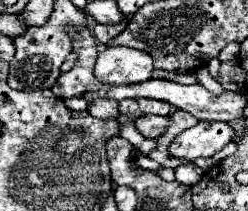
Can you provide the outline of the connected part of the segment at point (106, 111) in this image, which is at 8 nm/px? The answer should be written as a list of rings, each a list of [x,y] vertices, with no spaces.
[[[95,99],[89,103],[89,113],[97,119],[107,119],[107,117],[117,117],[119,115],[119,103],[113,99]]]

